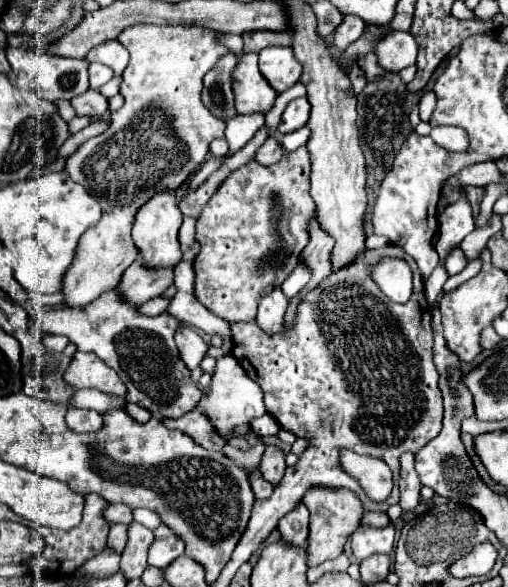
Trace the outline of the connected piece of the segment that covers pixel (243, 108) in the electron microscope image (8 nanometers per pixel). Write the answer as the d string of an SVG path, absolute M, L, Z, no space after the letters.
M245 53L233 73L235 109L239 115L271 111L277 91L267 85L257 67L257 53Z

